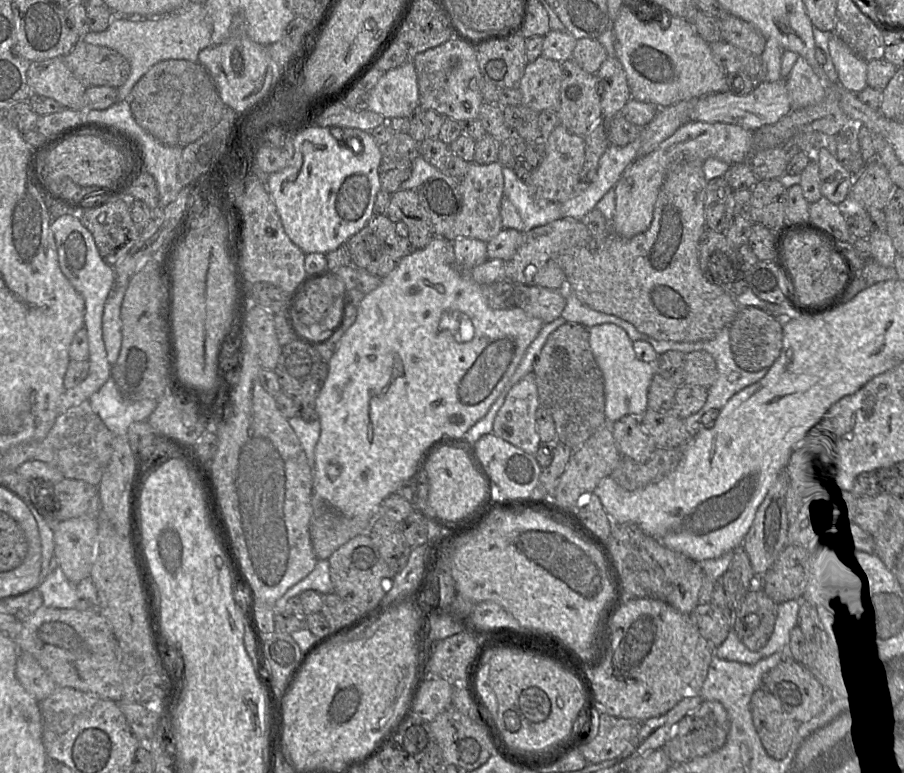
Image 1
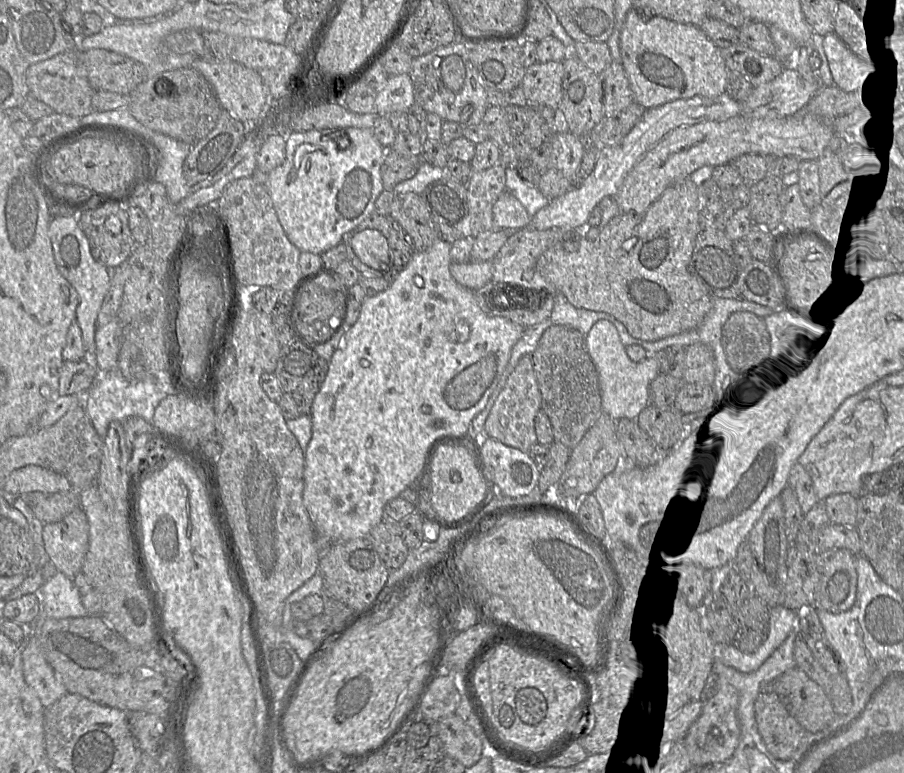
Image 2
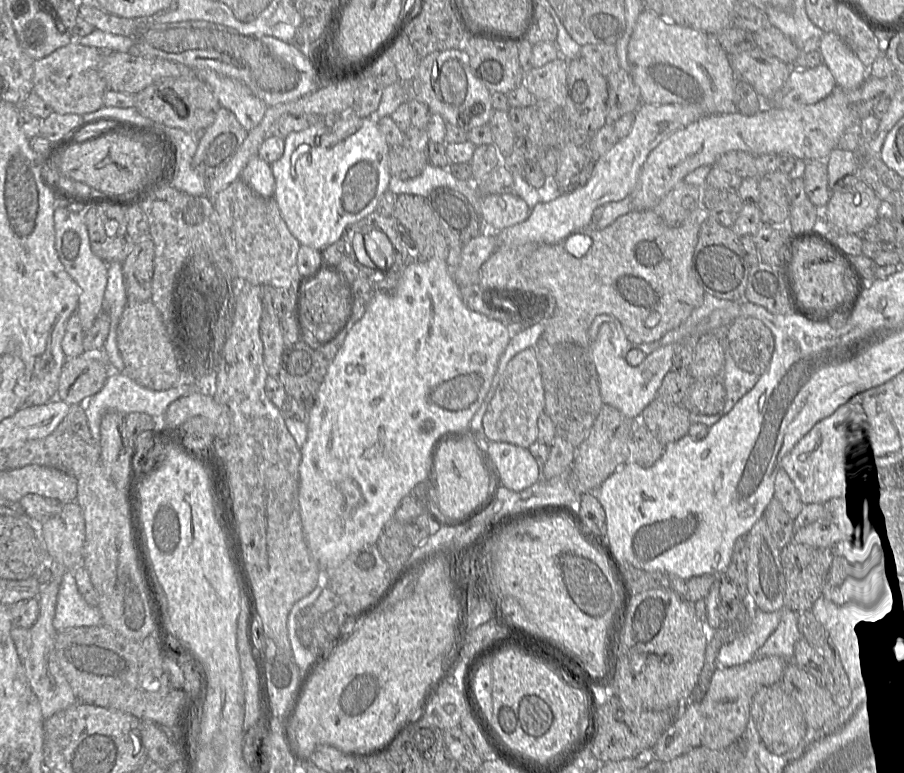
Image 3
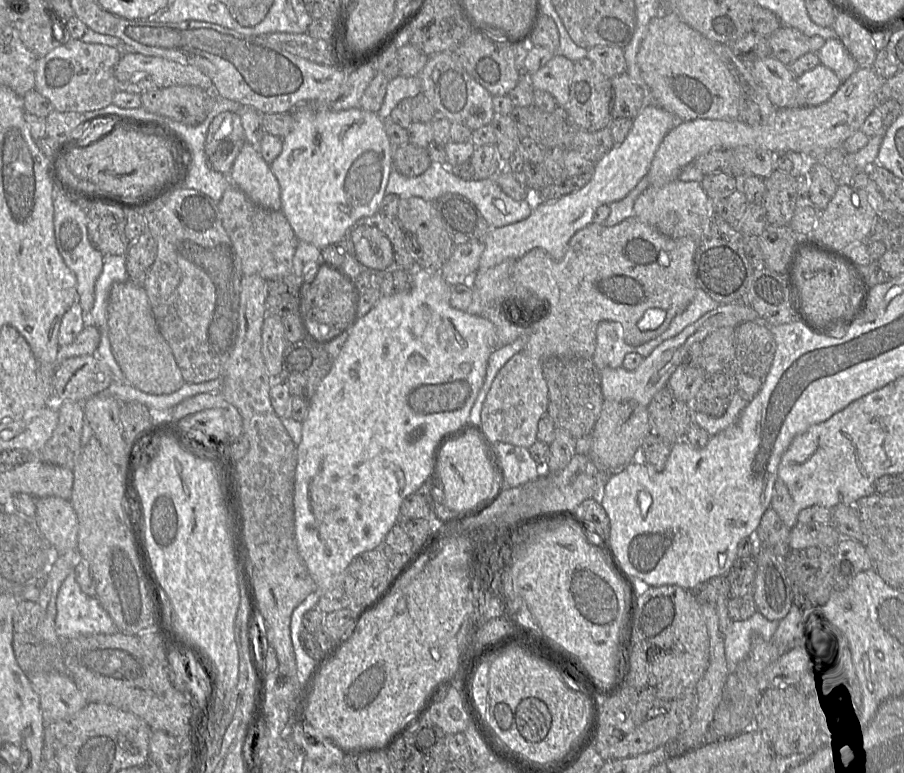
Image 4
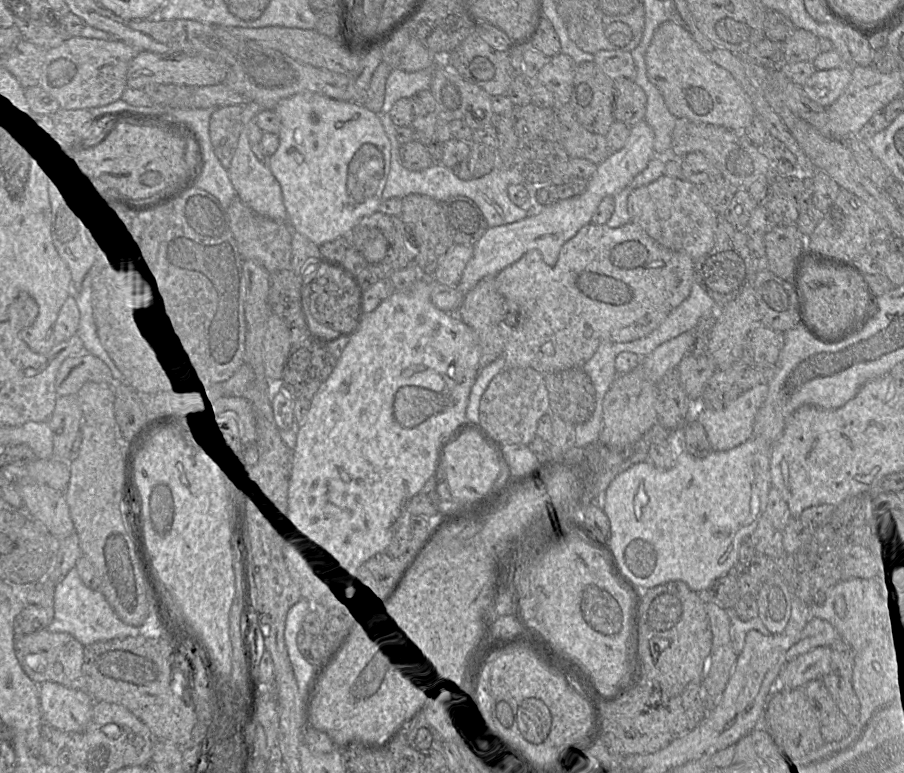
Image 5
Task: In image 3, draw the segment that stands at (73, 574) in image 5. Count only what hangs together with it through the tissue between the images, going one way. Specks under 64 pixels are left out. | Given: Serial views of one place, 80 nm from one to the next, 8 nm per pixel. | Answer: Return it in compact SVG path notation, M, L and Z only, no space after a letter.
M65 571L59 587L53 627L59 632L67 628L89 627L102 624L98 607L87 604L80 594L73 571Z

